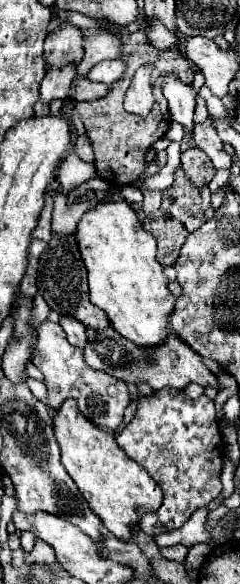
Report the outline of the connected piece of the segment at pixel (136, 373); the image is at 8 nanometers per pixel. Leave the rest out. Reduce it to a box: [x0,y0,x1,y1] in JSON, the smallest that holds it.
[84,327,220,391]

